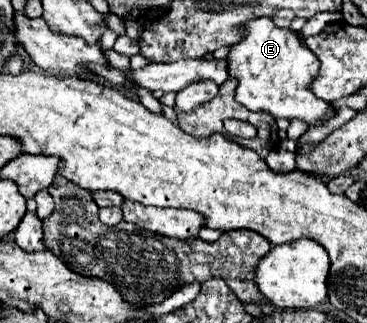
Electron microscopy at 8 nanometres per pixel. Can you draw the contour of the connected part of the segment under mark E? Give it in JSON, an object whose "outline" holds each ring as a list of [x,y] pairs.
{"outline":[[[259,18],[245,24],[245,38],[231,46],[227,56],[231,78],[239,80],[237,102],[249,110],[263,110],[275,120],[303,120],[309,126],[325,126],[335,114],[329,102],[317,98],[311,82],[317,78],[319,60],[289,28],[273,26],[271,18]]]}

